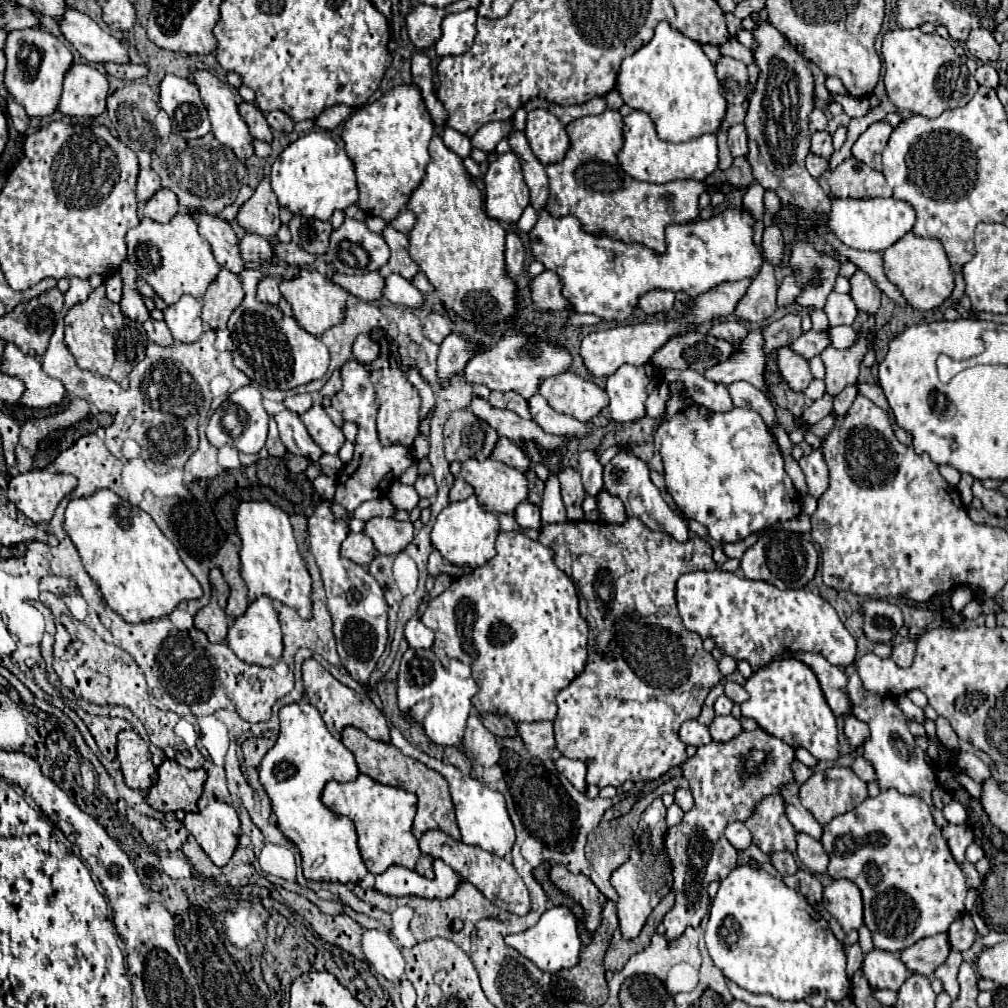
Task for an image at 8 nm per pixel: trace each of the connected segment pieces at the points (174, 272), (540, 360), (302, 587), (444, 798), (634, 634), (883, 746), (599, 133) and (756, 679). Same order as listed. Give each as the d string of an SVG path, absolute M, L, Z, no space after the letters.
M176 213L170 223L142 219L134 229L126 233L126 247L128 261L136 269L138 277L154 287L156 295L162 297L168 305L174 305L184 293L202 299L206 287L220 271L210 245L198 235L198 225L190 213Z
M512 335L506 339L500 339L494 347L490 347L486 353L474 355L464 369L464 381L466 383L480 383L486 385L490 391L516 391L524 399L530 399L538 391L540 379L546 379L550 375L558 375L566 371L570 365L570 353L552 343L540 343L536 337L528 335Z
M242 501L236 509L236 531L242 539L240 573L242 573L242 579L246 581L246 587L248 587L248 599L254 601L256 597L266 595L266 597L276 599L276 601L288 605L290 609L298 611L300 617L310 619L312 617L312 599L310 599L312 581L310 581L306 563L298 553L298 545L292 535L292 525L290 525L288 515L280 507L272 505L270 501Z
M344 727L342 743L354 753L360 773L372 777L374 781L378 781L382 785L402 787L406 791L416 793L418 811L416 811L414 825L412 825L412 833L416 839L420 839L420 835L424 831L430 831L430 829L440 829L446 835L450 835L452 839L456 839L456 841L460 839L460 831L458 831L456 817L454 817L454 803L452 803L450 793L448 793L448 783L440 773L436 773L434 769L422 765L420 761L416 761L412 757L402 755L392 743L382 743L382 741L370 739L364 731L360 731L356 727Z
M630 517L626 523L622 525L608 525L608 523L592 523L592 521L566 521L566 523L560 523L560 525L542 525L540 529L540 535L538 535L538 541L546 547L550 547L554 551L554 561L556 565L570 573L570 565L572 565L572 557L576 557L584 569L586 569L586 575L584 579L580 579L576 583L580 595L586 599L588 603L588 615L586 615L586 621L588 621L588 659L586 659L586 667L582 671L582 675L578 675L566 689L562 689L556 697L556 705L558 705L558 715L554 719L554 735L556 735L556 747L558 751L568 757L568 759L578 759L586 765L586 781L590 785L596 785L598 789L606 787L606 785L614 785L614 787L620 787L624 781L652 781L652 779L658 779L660 775L664 775L668 769L676 767L676 765L682 765L686 761L686 745L678 739L678 729L680 729L680 723L688 721L688 719L696 719L700 709L702 709L702 703L708 695L708 691L720 683L722 675L718 671L718 663L714 661L714 657L704 651L702 647L702 639L692 633L692 631L686 631L686 627L682 625L682 619L678 615L678 609L676 609L676 581L680 575L684 573L690 573L690 571L714 571L716 569L716 563L712 559L712 547L708 541L700 539L700 537L692 537L684 543L678 543L676 539L670 539L670 535L666 535L664 531L650 531L650 527L646 527L640 519L634 519Z
M854 665L846 667L844 673L848 677L850 701L854 705L852 713L854 713L854 717L862 719L870 727L870 739L864 743L864 759L872 763L880 789L896 789L902 795L920 795L922 801L926 801L926 805L930 807L936 825L946 827L948 821L944 819L942 811L938 807L934 807L934 803L932 803L932 791L938 787L936 775L934 775L932 767L928 765L924 751L916 745L912 733L908 731L908 727L906 727L908 719L902 715L902 711L898 709L894 699L866 691L862 687L862 681L860 681Z
M606 109L600 115L594 117L580 117L566 125L568 137L570 137L570 149L562 163L548 165L548 179L550 179L550 197L546 203L546 211L554 217L574 215L582 229L592 235L610 235L612 239L620 239L624 243L642 243L650 247L656 253L666 251L664 241L664 229L670 223L688 223L698 217L698 195L706 189L700 181L670 181L664 185L654 183L642 183L632 179L628 173L618 167L616 155L622 147L622 115L618 111Z
M788 655L752 673L752 677L744 683L744 689L750 695L748 701L740 705L744 717L754 719L766 733L782 739L784 743L808 749L820 761L838 759L840 743L836 717L826 703L826 697L812 667L796 659L794 655Z

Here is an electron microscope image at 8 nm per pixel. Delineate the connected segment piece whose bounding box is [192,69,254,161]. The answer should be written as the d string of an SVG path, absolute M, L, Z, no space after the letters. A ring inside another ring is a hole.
M196 69L196 71L192 73L192 83L194 83L194 85L198 87L198 91L200 91L202 103L204 103L204 107L206 107L206 111L208 111L210 121L212 121L212 133L214 133L214 137L216 137L220 143L224 143L226 147L230 147L230 149L236 153L236 157L240 157L242 161L246 161L250 155L254 155L254 149L252 149L252 145L250 145L252 135L248 133L248 125L242 121L242 117L240 117L240 113L238 113L238 109L236 109L234 93L228 89L228 85L222 83L222 81L220 81L212 71L208 71L208 69Z

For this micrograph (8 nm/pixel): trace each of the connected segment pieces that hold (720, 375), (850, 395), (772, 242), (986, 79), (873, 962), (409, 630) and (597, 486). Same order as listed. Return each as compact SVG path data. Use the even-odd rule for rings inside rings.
M756 329L750 331L742 341L734 343L734 355L730 359L710 367L704 377L716 383L730 385L734 381L748 381L758 387L764 395L772 397L768 385L764 383L764 367L766 367L766 353L764 353L764 331Z
M848 385L846 389L842 389L842 391L834 397L834 413L836 413L836 415L846 415L846 411L848 411L850 405L854 403L856 395L858 395L856 385Z
M768 225L764 229L762 249L764 249L764 259L770 265L780 265L784 255L784 241L782 241L782 231L778 225Z
M980 65L976 69L976 81L984 87L996 87L998 85L998 71L992 65Z
M872 949L870 953L864 955L862 971L872 987L892 989L892 991L898 991L900 985L910 975L910 971L898 959L898 955L888 953L888 951L880 951L880 949Z
M412 617L406 623L404 637L406 637L408 645L414 649L430 649L434 643L434 633L418 617Z
M582 451L580 453L580 475L582 475L582 483L588 495L596 495L602 489L602 465L600 465L600 455L596 451Z

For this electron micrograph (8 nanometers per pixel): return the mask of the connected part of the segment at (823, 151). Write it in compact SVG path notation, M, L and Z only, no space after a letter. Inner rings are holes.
M818 131L818 133L814 133L812 135L812 147L810 147L810 151L814 153L814 155L820 155L820 157L824 157L824 159L828 159L830 155L832 155L832 135L830 133L826 133L826 131Z

